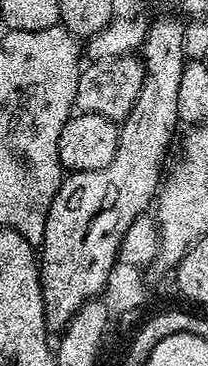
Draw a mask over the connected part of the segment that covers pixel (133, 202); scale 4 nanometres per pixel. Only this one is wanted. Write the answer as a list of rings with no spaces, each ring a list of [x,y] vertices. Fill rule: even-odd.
[[[161,16],[157,21],[150,23],[145,29],[145,43],[139,49],[140,59],[145,66],[145,77],[143,78],[143,86],[139,92],[139,98],[135,100],[135,106],[131,106],[129,115],[120,121],[119,131],[117,133],[117,153],[115,158],[111,158],[111,162],[107,166],[103,166],[99,170],[87,170],[86,172],[69,172],[62,179],[59,190],[53,196],[50,209],[47,210],[46,229],[43,230],[43,240],[39,247],[39,267],[41,269],[41,293],[43,294],[43,306],[45,307],[45,327],[50,333],[60,334],[65,331],[66,326],[73,321],[77,311],[83,307],[88,300],[96,300],[106,291],[109,275],[112,272],[113,265],[118,263],[118,252],[121,246],[121,240],[127,234],[128,228],[137,220],[138,216],[146,215],[145,207],[154,203],[155,197],[163,183],[163,168],[165,154],[169,143],[173,140],[173,131],[179,128],[177,115],[179,114],[179,81],[183,79],[183,66],[186,62],[186,54],[183,50],[183,30],[185,24],[177,21],[173,16]]]

